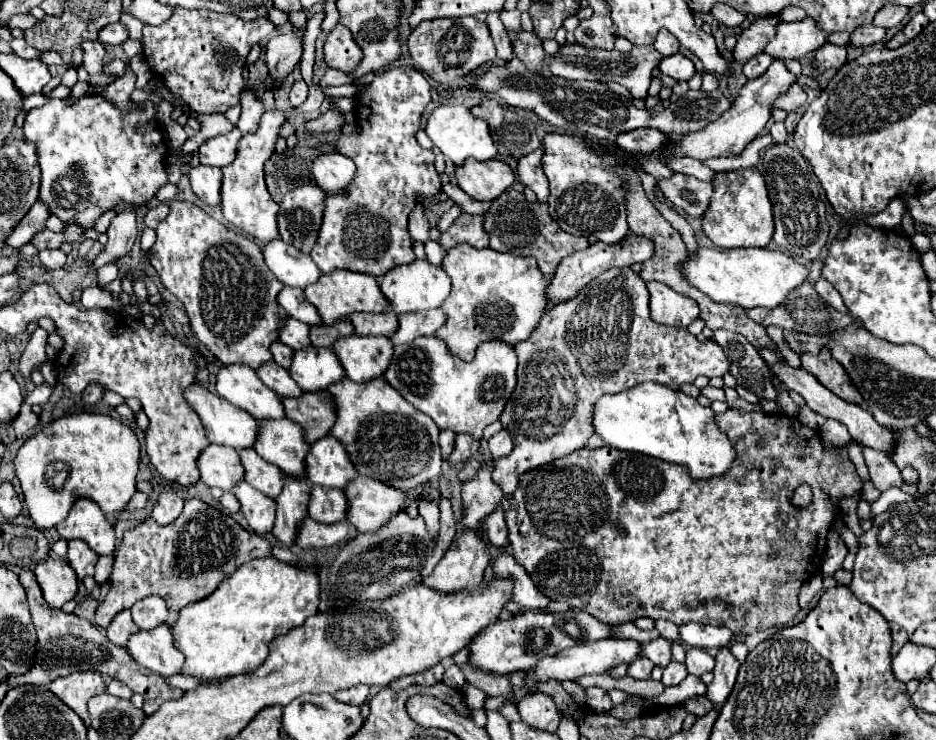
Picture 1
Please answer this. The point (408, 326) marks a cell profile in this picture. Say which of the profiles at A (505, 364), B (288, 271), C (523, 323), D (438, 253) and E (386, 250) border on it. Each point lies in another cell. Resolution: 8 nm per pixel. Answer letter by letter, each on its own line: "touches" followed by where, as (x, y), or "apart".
A: touches (414, 339)
B: apart
C: touches (445, 320)
D: apart
E: apart

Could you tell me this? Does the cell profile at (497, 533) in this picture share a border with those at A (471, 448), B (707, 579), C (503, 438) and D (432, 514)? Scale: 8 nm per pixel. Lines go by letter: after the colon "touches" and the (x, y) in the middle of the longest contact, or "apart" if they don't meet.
A: apart
B: touches (507, 525)
C: apart
D: apart

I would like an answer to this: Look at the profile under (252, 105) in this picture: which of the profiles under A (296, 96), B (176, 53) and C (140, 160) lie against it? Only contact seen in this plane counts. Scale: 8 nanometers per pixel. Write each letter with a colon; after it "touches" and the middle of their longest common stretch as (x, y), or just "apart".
A: apart
B: touches (239, 94)
C: apart

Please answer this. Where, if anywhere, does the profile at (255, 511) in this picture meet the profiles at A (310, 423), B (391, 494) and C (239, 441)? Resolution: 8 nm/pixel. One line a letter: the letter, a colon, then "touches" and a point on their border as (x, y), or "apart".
A: apart
B: apart
C: apart

